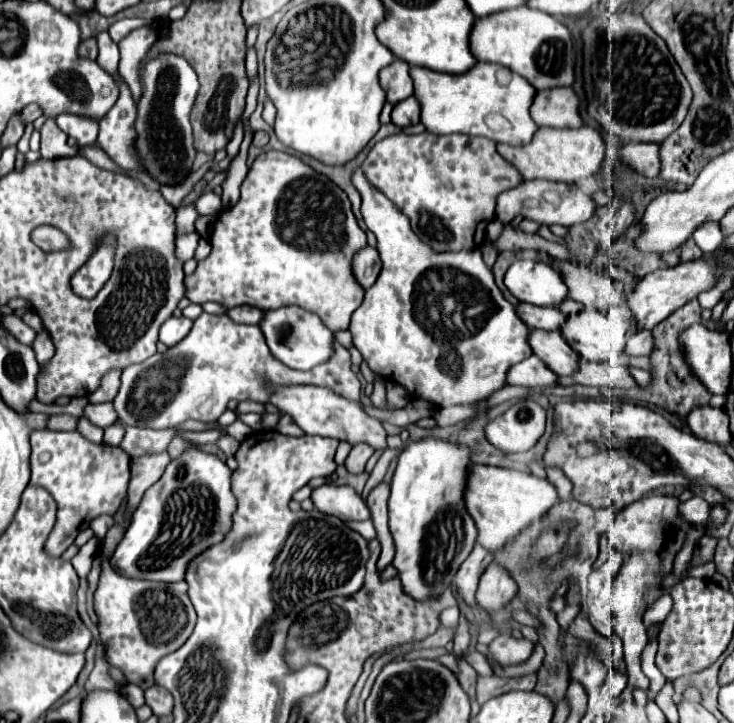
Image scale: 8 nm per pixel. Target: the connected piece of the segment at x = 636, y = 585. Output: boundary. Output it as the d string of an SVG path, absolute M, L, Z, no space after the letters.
M648 495L616 513L612 527L608 527L610 545L624 553L626 559L612 581L612 627L624 641L624 661L628 669L628 689L648 689L650 679L640 669L640 655L648 643L648 635L642 623L642 605L648 591L662 587L662 579L674 569L674 559L686 543L692 523L684 521L680 511L680 499L676 495Z

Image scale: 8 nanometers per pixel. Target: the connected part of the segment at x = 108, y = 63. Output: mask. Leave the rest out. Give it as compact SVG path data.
M100 31L96 35L96 39L98 39L98 47L100 47L100 55L96 61L100 61L108 73L116 71L118 69L118 45L110 39L108 31Z

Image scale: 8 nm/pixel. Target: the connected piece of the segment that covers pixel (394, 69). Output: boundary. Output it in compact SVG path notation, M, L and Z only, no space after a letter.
M396 59L392 65L380 71L380 85L386 91L386 99L396 105L398 101L410 97L414 93L414 83L410 77L410 65L402 59Z

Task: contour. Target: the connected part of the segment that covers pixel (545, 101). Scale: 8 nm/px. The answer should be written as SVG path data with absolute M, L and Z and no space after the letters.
M570 87L538 91L536 101L532 103L532 117L536 119L538 127L578 129L584 125L578 95Z

